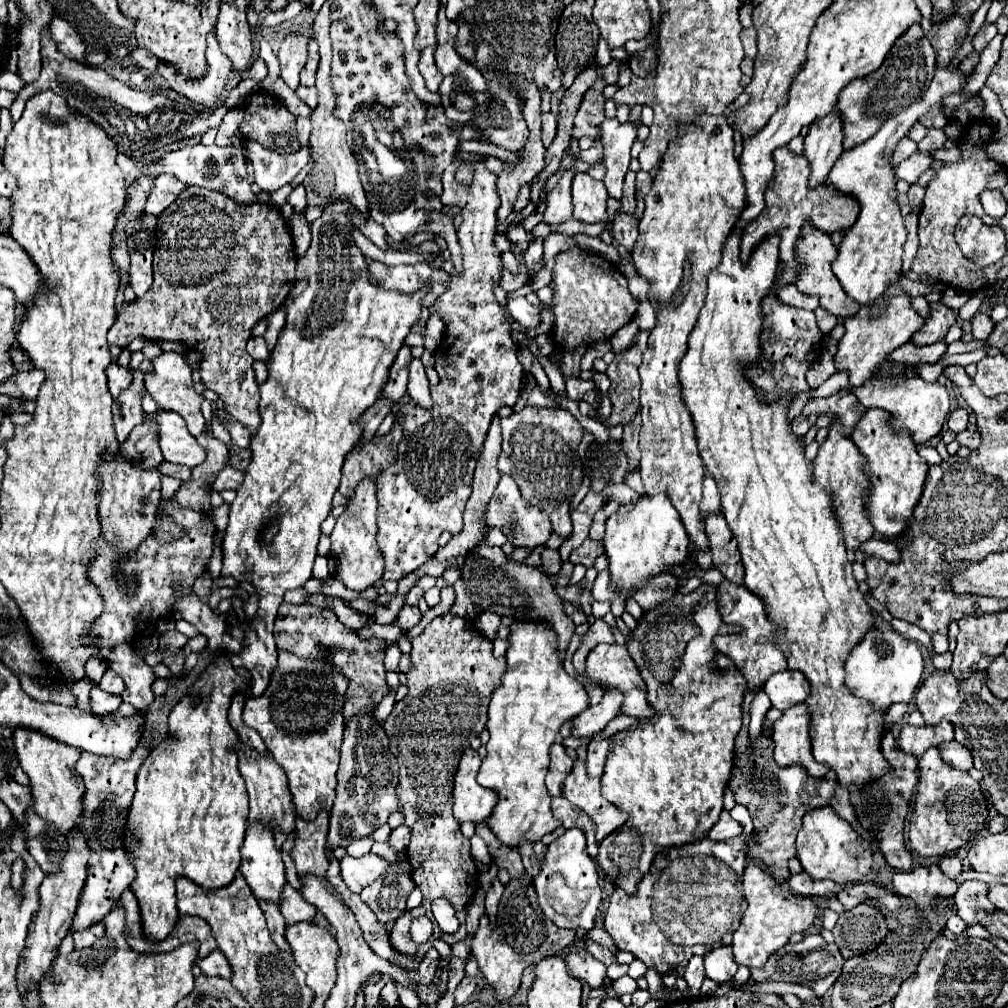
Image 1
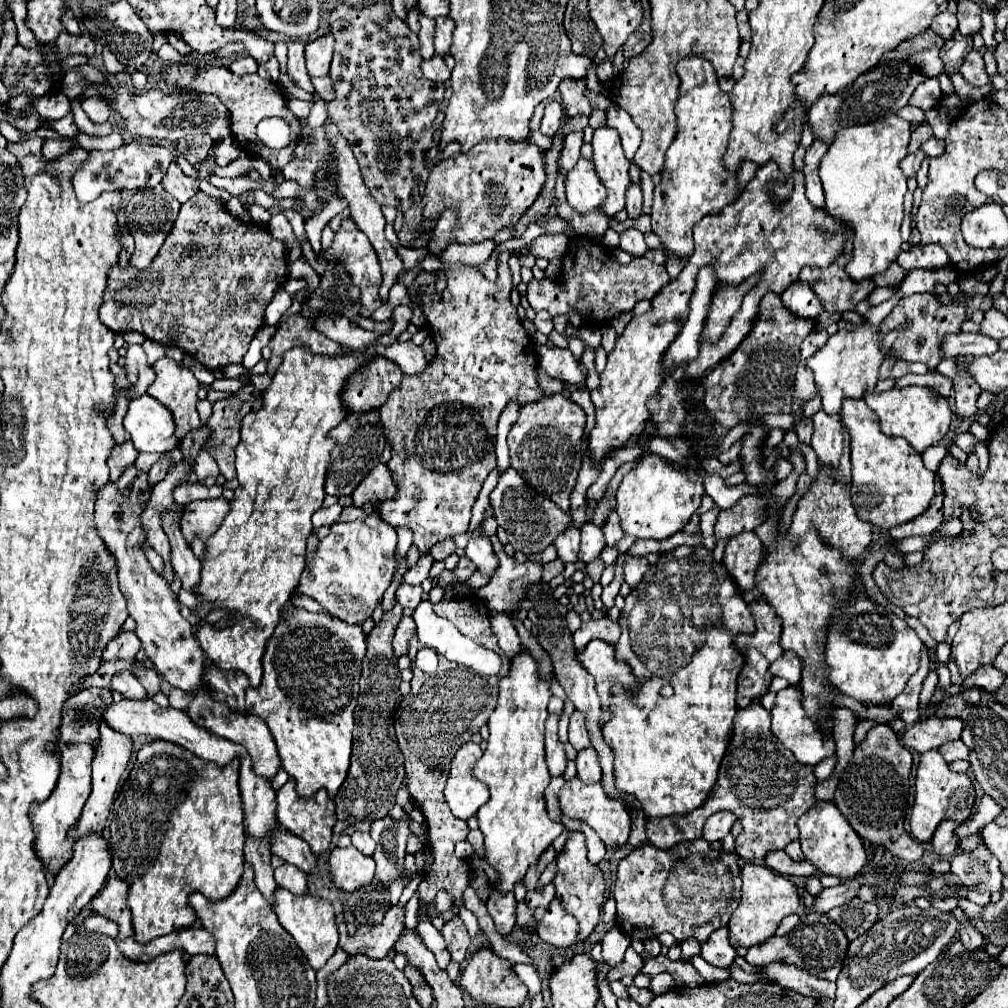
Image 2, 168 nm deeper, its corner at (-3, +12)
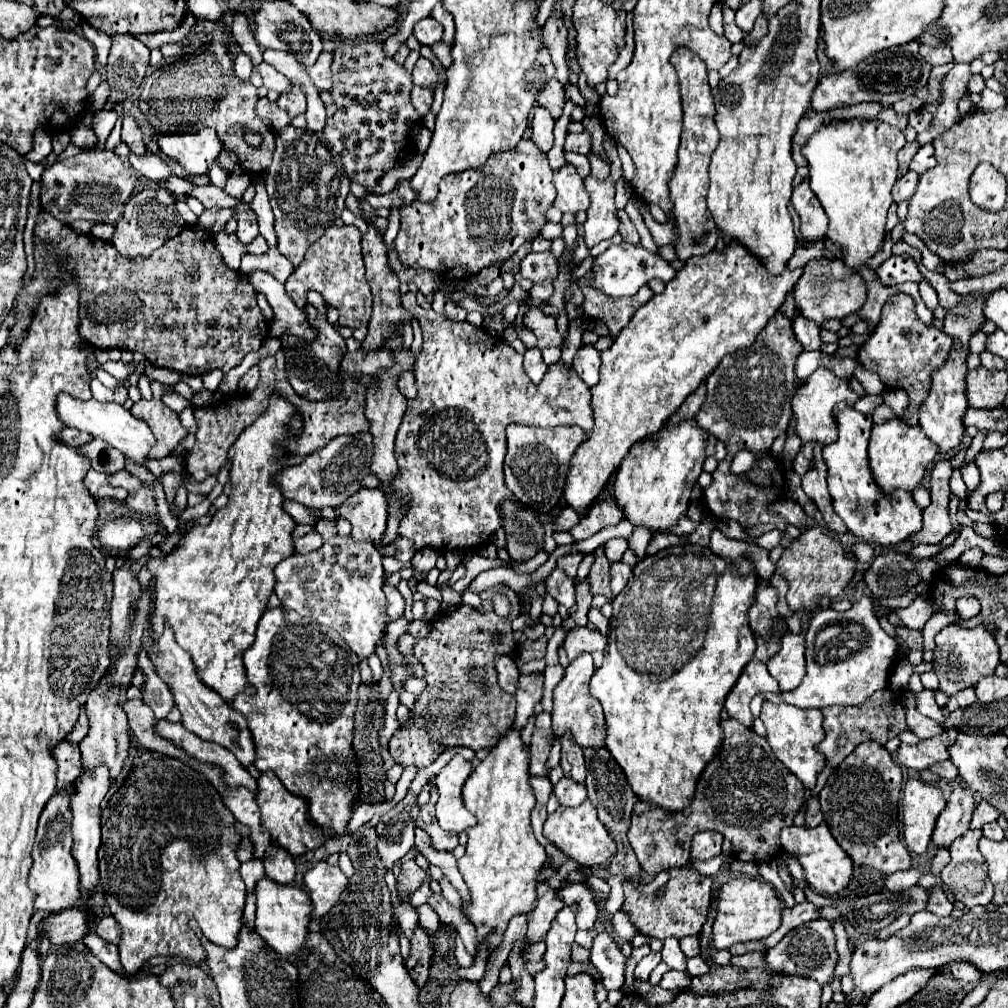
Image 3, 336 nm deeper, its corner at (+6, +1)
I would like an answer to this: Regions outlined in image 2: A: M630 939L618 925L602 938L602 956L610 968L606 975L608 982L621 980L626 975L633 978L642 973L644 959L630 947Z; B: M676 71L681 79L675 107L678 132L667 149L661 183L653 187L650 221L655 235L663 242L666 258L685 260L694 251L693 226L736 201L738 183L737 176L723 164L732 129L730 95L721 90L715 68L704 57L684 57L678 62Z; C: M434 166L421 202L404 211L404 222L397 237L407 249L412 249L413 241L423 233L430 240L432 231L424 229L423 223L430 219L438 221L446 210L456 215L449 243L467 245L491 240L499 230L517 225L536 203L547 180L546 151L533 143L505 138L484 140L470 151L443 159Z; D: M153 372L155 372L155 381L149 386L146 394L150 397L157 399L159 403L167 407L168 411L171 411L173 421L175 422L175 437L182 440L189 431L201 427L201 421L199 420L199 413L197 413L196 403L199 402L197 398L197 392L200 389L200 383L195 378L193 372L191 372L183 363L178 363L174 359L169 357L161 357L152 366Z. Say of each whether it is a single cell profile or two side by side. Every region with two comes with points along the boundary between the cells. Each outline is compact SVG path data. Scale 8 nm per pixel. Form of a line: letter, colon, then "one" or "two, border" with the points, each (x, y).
A: two, border (629, 945), (625, 949), (618, 965), (610, 969)
B: one
C: one
D: one

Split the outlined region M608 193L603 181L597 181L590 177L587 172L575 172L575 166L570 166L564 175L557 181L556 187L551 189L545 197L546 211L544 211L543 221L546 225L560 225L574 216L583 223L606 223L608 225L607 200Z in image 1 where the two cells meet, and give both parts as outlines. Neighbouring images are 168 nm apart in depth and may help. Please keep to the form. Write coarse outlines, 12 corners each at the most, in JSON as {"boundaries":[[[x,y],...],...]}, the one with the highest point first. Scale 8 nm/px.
{"boundaries":[[[570,166],[545,197],[546,225],[560,225],[573,216]],[[575,172],[573,216],[608,225],[608,193],[603,181]]]}

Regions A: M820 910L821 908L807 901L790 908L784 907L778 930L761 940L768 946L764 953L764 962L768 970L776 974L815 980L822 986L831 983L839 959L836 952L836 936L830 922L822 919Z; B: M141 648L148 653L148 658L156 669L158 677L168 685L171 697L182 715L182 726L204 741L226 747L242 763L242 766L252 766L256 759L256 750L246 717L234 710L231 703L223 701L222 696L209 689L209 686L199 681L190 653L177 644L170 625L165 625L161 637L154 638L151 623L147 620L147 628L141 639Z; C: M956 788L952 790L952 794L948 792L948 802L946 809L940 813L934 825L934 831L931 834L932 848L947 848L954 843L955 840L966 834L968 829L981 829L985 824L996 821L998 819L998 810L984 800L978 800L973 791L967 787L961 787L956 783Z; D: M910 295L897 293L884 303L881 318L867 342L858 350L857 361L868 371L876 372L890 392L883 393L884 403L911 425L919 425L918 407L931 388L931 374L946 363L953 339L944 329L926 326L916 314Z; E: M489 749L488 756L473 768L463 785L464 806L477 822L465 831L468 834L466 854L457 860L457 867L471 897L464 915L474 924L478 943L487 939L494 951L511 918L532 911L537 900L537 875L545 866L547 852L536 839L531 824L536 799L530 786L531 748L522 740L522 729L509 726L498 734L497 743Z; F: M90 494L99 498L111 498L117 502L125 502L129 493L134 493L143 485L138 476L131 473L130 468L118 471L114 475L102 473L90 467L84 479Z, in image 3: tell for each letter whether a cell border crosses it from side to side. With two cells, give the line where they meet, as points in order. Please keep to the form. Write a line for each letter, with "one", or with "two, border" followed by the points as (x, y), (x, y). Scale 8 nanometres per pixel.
A: two, border (821, 918), (801, 923), (790, 929), (768, 949)
B: one
C: two, border (978, 800), (974, 805), (969, 820), (969, 828)
D: two, border (892, 390), (894, 388), (902, 388), (908, 394), (909, 402), (901, 416)
E: one
F: two, border (111, 475), (110, 482), (114, 486), (123, 487), (128, 493)

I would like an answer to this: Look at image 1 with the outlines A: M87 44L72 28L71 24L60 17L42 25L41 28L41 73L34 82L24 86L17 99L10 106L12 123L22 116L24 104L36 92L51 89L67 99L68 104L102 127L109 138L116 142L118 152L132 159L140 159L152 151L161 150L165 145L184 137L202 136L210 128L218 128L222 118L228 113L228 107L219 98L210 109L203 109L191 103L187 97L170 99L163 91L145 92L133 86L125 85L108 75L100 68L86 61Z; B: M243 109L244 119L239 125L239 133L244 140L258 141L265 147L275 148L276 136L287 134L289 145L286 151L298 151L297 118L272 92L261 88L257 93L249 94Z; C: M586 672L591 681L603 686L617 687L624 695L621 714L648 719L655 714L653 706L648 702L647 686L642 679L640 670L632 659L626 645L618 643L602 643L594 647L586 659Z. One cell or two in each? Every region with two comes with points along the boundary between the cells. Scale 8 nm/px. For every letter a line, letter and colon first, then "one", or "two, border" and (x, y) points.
A: two, border (46, 22), (50, 25), (51, 38), (61, 51), (68, 57), (93, 67)
B: one
C: one

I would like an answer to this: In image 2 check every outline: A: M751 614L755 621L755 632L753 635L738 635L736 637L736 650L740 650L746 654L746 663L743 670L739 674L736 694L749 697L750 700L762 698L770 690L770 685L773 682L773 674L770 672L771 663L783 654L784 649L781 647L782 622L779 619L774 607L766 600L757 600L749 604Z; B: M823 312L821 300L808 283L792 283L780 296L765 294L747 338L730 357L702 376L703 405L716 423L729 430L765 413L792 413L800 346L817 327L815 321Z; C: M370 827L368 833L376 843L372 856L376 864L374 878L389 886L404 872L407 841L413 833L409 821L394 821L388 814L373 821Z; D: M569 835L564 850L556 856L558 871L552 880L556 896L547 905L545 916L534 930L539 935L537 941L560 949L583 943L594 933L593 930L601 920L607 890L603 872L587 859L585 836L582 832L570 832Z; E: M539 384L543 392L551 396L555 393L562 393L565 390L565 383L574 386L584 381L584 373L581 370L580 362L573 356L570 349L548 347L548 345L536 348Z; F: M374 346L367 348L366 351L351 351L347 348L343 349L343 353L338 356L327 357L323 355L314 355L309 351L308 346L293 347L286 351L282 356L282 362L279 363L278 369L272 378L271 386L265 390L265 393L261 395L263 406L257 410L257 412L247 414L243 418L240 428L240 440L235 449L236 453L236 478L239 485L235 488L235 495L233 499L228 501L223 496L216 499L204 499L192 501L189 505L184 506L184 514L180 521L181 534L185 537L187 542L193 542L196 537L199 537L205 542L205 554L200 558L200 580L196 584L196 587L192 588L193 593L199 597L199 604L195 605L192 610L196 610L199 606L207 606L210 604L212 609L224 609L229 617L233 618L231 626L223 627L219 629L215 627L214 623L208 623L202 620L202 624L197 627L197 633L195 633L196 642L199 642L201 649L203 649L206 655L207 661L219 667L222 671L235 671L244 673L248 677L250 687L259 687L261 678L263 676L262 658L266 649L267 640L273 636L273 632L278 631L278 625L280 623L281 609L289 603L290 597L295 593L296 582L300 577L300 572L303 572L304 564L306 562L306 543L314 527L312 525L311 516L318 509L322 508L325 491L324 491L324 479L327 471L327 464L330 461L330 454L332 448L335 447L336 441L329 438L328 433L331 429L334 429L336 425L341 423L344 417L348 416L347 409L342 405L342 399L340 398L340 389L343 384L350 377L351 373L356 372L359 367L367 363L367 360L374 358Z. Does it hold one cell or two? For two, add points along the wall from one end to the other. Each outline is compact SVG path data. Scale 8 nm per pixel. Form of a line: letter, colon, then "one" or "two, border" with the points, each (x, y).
A: one
B: two, border (780, 295), (782, 304), (793, 314), (814, 321)
C: one
D: two, border (556, 895), (564, 909), (577, 923), (576, 943)
E: two, border (538, 367), (550, 377), (559, 378), (565, 382)
F: two, border (229, 501), (228, 510), (218, 527), (205, 542)

